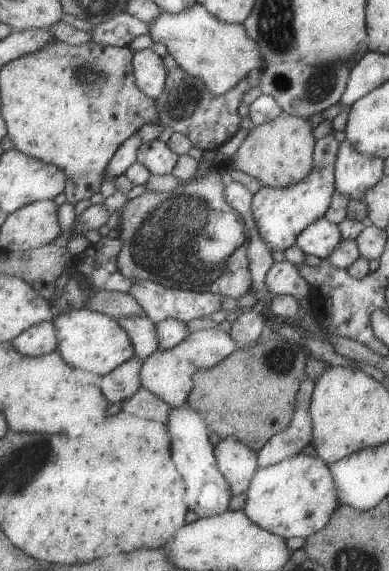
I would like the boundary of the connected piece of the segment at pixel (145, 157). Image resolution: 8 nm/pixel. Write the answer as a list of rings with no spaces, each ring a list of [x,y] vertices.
[[[158,139],[144,143],[138,151],[137,162],[143,164],[152,175],[169,177],[179,161],[177,155],[168,142]]]

